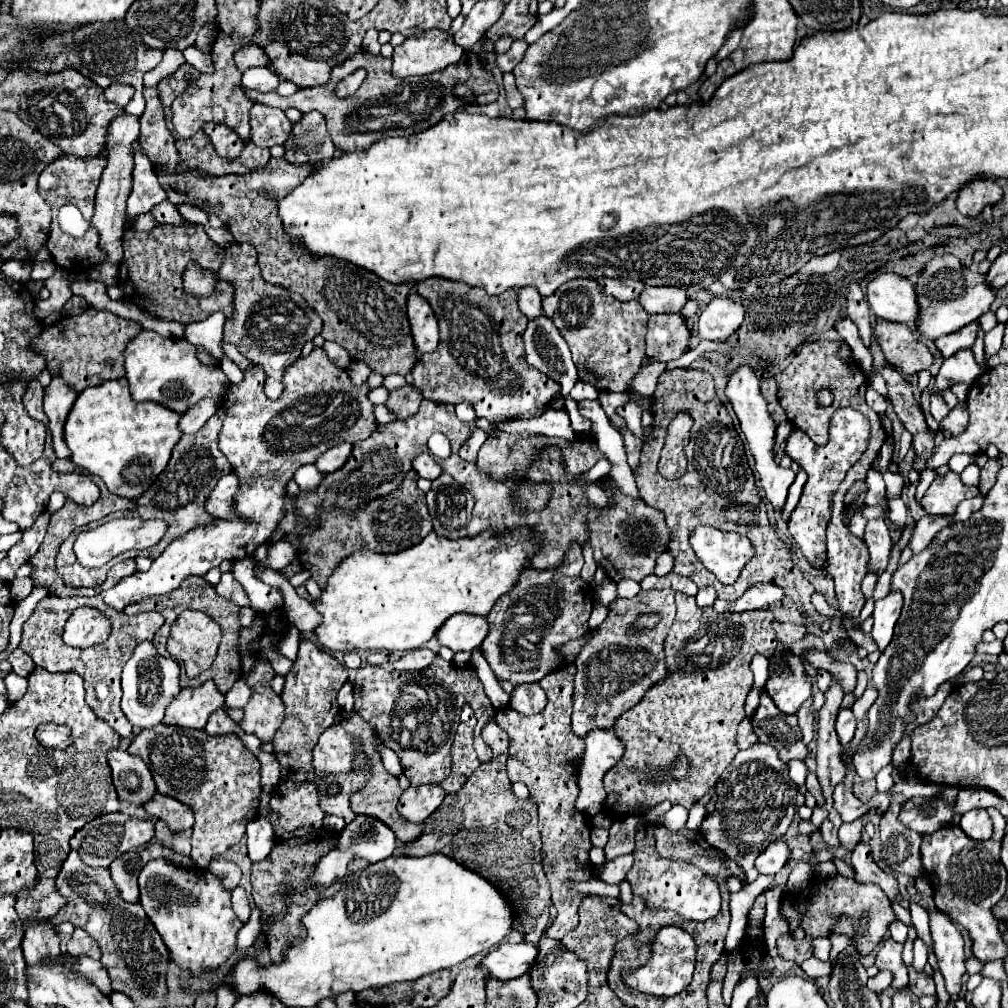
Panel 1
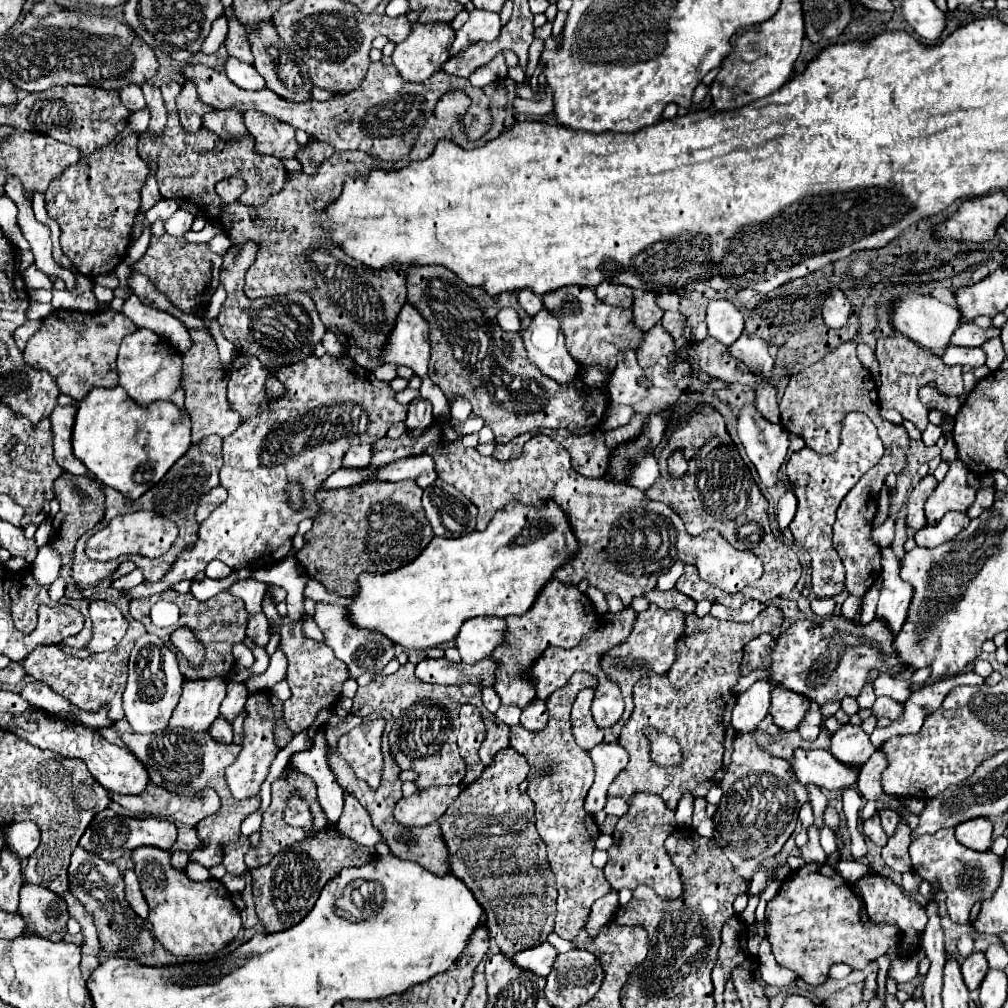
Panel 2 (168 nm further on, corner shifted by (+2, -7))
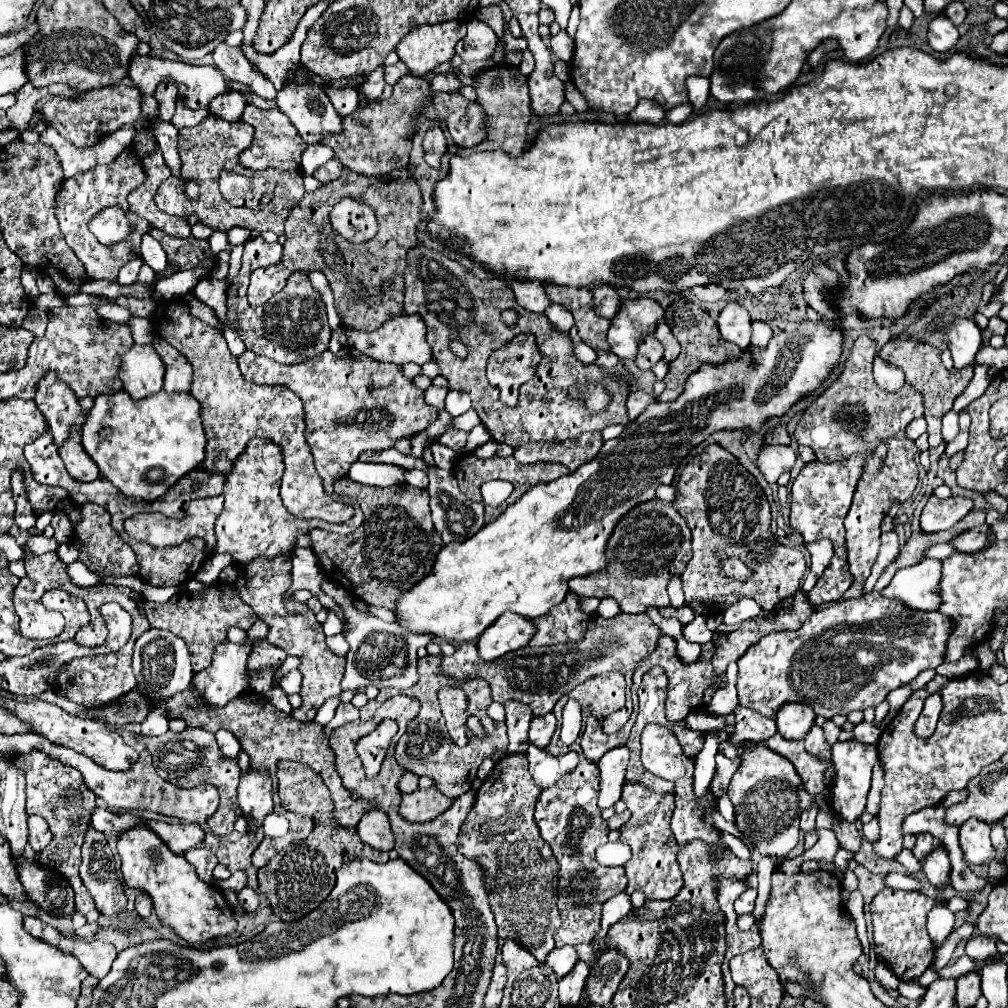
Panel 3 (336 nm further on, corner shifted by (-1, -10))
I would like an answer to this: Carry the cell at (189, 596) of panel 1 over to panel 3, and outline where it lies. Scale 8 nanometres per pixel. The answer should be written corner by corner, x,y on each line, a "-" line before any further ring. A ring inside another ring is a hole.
224,582
210,586
204,594
178,592
176,596
172,596
168,602
162,602
162,604
144,602
144,614
152,628
166,628
188,644
194,672
200,672
210,666
216,646
222,642
228,642
226,638
228,628
238,626
242,630
248,630
256,622
254,610
242,602
236,586
224,584

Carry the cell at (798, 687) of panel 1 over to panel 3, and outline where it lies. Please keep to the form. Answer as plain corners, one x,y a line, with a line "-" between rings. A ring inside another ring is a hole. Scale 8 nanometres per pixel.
802,702
782,704
776,714
778,732
786,740
802,740
808,734
810,726
814,724
814,718
816,714
808,704
802,704

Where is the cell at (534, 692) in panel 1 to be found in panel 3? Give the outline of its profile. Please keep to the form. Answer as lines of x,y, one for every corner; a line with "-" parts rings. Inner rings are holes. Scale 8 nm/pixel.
544,714
544,716
536,716
530,722
530,742
538,748
544,748
550,742
550,736
556,730
556,718
554,714

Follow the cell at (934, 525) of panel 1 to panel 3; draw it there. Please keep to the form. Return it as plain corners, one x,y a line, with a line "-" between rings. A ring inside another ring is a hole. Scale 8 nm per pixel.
982,524
982,530
972,528
972,530
960,532
948,544
954,546
956,550
962,550
962,552
976,552
976,550
982,550
986,546
988,536
990,536
988,534
988,524

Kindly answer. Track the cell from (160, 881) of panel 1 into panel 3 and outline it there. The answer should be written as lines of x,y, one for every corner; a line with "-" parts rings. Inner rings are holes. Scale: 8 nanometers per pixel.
136,826
128,834
122,834
118,838
118,854
122,860
122,880
150,894
160,922
172,928
190,948
204,948
208,940
236,932
234,910
224,894
216,886
202,882
194,866
184,856
172,854
148,828

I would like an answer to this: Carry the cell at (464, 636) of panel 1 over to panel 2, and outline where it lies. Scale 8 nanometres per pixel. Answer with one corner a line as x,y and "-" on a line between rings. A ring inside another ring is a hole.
475,617
463,623
455,647
461,653
463,663
477,663
489,657
501,641
505,641
507,623
501,617

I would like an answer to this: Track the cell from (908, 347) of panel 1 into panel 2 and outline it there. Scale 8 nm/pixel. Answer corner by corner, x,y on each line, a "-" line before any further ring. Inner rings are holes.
897,335
897,337
883,337
877,341
877,361
881,365
881,387
879,387
879,403
883,409
895,409
899,411
905,419
909,419
919,431
925,431
929,425
927,419
927,409
919,401
919,389
935,383
941,393
953,393
961,395
963,393
963,373
961,365
947,367
941,357
933,355
929,349
919,347
913,343
909,337

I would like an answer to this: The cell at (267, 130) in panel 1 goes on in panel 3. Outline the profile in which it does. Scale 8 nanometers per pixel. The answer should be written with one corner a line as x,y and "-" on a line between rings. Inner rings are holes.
246,106
244,122
254,126
254,140
248,150
240,156
240,162
252,170
264,168
280,168
280,170
298,170
300,168
300,154
306,148
306,142
300,138
300,132
292,126
288,116
280,110
256,110
256,106

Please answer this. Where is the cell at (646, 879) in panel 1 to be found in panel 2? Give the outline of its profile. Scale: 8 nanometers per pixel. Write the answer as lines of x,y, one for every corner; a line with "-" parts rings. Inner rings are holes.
639,791
627,802
629,809
623,817
619,817
613,839
615,845
609,847
609,861
603,867
605,877
609,879
611,887
629,887
635,889
639,885
651,887
661,899
677,899
683,893
683,881
677,873
673,861
669,859
663,843
665,839
677,829
675,811
665,807
665,801
659,795
649,795

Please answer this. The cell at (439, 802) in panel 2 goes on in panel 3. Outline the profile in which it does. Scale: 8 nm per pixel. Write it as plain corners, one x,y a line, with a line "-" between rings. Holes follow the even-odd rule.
430,786
402,796
398,814
408,822
428,822
444,814
452,806
454,798
444,796
438,788

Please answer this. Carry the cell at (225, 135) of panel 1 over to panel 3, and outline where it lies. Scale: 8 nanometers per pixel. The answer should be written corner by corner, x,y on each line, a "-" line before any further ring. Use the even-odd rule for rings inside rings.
232,90
232,94
224,94
220,98
212,100
212,106
208,106
212,116
222,118
226,122
238,122
242,120
242,112
246,108
244,96
238,90

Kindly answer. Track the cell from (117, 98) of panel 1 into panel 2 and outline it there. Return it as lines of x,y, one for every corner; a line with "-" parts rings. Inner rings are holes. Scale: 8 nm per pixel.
125,85
121,89
121,101
125,103
125,107
129,107
131,111
139,111
145,109
145,99
143,99
143,91
139,85

